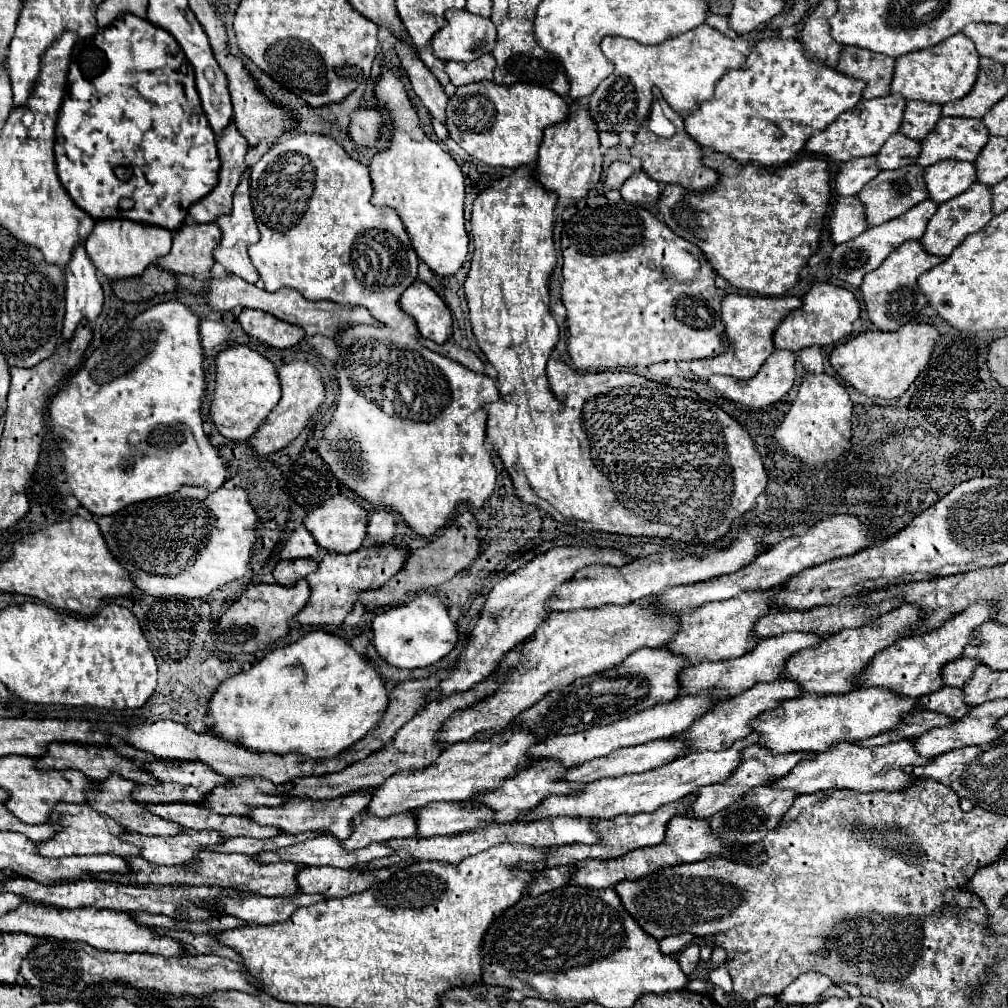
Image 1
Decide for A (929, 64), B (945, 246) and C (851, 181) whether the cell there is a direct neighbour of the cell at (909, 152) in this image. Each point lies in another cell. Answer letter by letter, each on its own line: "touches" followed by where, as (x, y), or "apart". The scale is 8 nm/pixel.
A: apart
B: apart
C: touches (876, 162)

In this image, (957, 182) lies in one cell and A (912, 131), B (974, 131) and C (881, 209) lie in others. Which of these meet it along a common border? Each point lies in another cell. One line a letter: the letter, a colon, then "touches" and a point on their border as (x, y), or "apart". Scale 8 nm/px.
A: apart
B: touches (951, 159)
C: touches (925, 183)

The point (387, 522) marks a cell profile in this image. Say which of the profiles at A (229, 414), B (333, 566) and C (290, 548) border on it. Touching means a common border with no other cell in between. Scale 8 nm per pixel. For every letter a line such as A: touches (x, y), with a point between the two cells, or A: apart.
A: apart
B: touches (378, 543)
C: apart

